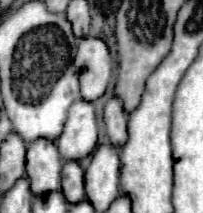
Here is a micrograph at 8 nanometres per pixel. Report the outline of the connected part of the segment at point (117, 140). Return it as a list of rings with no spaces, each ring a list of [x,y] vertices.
[[[112,97],[106,107],[104,107],[104,123],[106,123],[106,133],[110,139],[110,145],[114,147],[122,147],[128,139],[126,133],[126,125],[128,125],[128,115],[122,109],[120,99]]]

